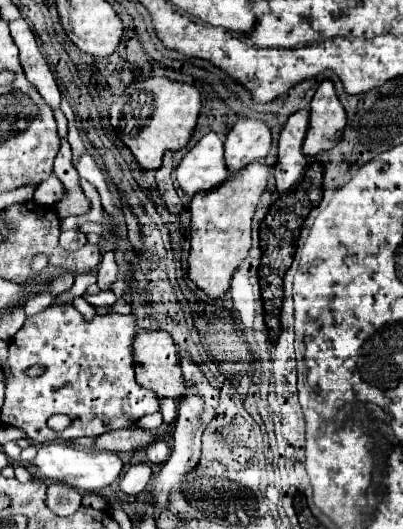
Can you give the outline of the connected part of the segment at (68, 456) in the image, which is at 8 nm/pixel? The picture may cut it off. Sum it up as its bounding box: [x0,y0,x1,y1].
[26,442,124,492]

